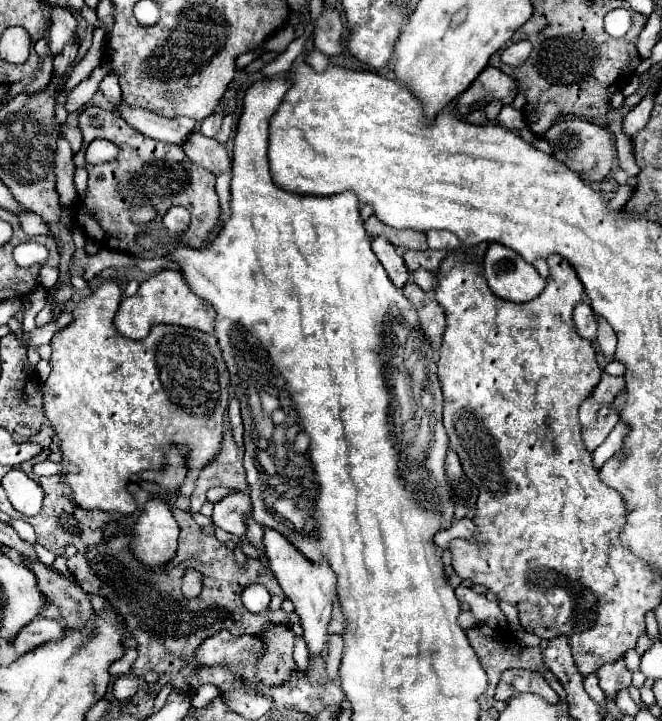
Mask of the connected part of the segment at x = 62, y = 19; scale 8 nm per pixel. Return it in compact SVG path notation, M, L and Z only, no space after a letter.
M50 7L50 41L48 41L48 47L50 47L50 53L52 55L58 55L62 51L62 47L76 39L76 17L66 9L66 7Z

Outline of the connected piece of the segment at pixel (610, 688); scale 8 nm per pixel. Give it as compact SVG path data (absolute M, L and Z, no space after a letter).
M624 659L606 663L604 667L598 669L596 675L600 679L600 687L604 689L606 697L610 697L610 699L616 699L616 693L622 689L628 689L630 681L632 681L632 673L626 669Z

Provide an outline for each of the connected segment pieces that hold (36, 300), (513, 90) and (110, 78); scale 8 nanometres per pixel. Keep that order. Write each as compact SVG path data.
M38 285L38 291L34 291L34 295L28 295L24 299L24 321L22 321L22 331L30 333L32 329L36 329L34 317L42 311L42 307L46 305L44 301L44 287Z
M486 67L474 83L458 97L456 109L460 115L468 115L476 103L488 105L490 101L500 101L502 105L510 105L518 95L518 87L512 77L502 73L496 67Z
M106 75L106 77L100 81L98 89L100 89L100 93L106 97L106 101L110 101L112 105L122 103L122 91L120 91L118 77L116 77L116 75Z

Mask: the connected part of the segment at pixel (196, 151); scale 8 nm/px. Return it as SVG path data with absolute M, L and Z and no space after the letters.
M196 133L188 145L184 145L184 153L188 159L196 165L206 167L206 171L218 175L222 171L230 171L232 163L222 145L218 145L214 139L204 137L202 133Z

